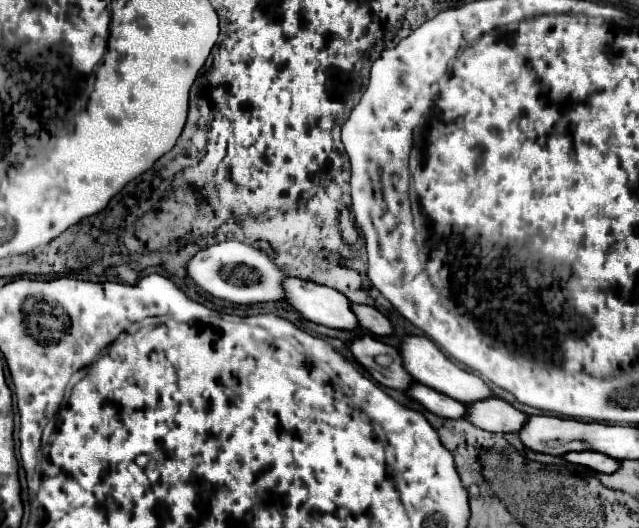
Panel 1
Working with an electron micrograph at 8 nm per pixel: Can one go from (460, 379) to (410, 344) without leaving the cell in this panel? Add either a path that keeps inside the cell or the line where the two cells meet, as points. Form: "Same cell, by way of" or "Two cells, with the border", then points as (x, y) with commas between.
Same cell, by way of (435, 368)

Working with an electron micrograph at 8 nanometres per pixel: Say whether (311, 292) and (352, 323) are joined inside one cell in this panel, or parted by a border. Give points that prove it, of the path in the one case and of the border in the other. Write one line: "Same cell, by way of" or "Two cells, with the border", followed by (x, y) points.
Same cell, by way of (332, 305)

